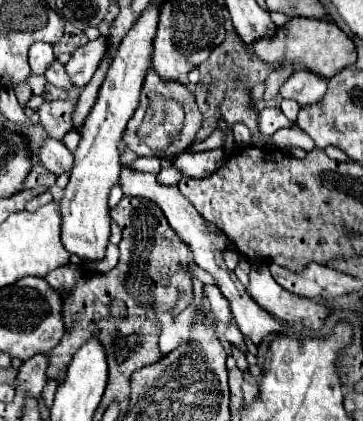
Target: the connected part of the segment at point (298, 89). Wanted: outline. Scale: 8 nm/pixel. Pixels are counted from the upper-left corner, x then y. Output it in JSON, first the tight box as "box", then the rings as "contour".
{"box":[280,68,326,106],"contour":[[[306,68],[294,72],[280,90],[282,98],[298,100],[302,106],[322,100],[324,92],[326,92],[326,78],[320,74],[314,74]]]}

